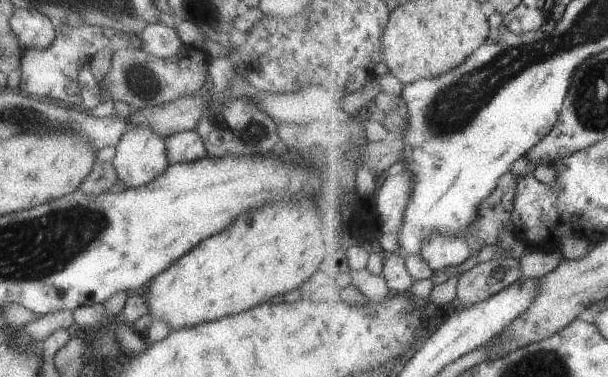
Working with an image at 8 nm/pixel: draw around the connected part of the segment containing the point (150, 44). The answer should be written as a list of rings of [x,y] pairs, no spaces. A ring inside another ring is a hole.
[[[161,23],[147,24],[138,37],[143,51],[164,59],[178,56],[183,46],[175,29]]]

